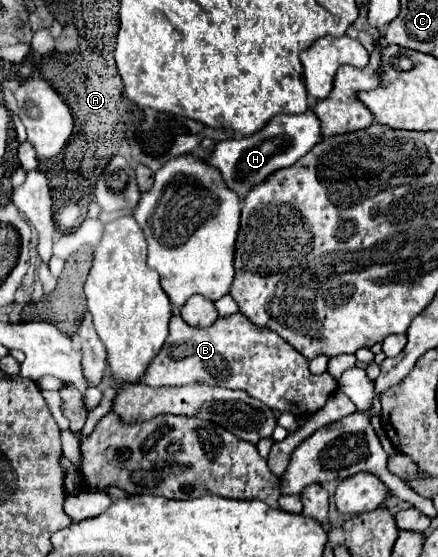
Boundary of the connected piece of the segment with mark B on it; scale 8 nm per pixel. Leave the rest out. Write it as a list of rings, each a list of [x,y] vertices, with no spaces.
[[[241,312],[227,318],[217,318],[211,328],[191,328],[179,314],[173,314],[163,348],[149,362],[137,384],[151,388],[205,384],[245,390],[249,396],[261,400],[269,408],[293,412],[297,416],[323,408],[331,392],[337,388],[337,382],[327,372],[323,376],[311,376],[307,360],[299,356],[295,348],[283,342],[281,336],[275,336],[275,332],[253,326]]]

